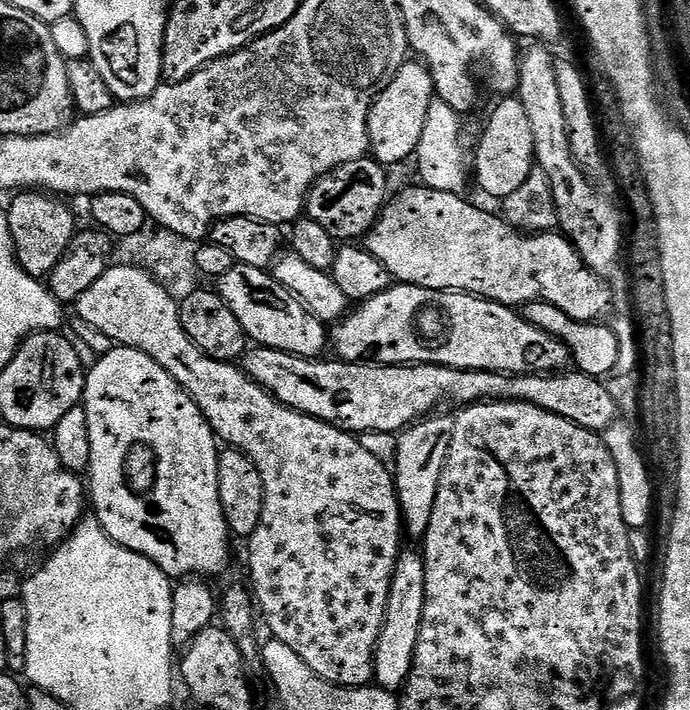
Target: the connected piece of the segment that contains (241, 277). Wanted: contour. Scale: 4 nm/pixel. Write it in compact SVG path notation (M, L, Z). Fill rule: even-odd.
M233 263L232 268L218 278L218 284L220 296L226 306L234 310L234 318L242 322L242 330L253 345L282 350L311 360L325 355L325 321L319 320L289 288L283 288L272 277L271 271Z

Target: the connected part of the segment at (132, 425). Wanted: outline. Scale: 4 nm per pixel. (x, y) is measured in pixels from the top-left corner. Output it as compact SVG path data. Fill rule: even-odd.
M112 346L109 349L93 368L91 365L87 369L84 377L82 406L86 410L86 426L90 430L90 462L86 469L86 488L90 493L91 511L96 521L106 530L106 534L114 538L114 542L150 558L150 562L154 562L154 566L162 569L169 578L188 578L196 573L212 578L215 572L222 571L228 564L228 540L230 541L228 523L222 514L222 502L218 498L218 462L220 461L220 452L218 447L216 448L218 437L206 422L202 410L198 410L198 406L190 398L190 394L186 394L186 390L182 390L179 382L170 374L166 374L166 370L162 370L162 366L154 362L154 358L133 348Z

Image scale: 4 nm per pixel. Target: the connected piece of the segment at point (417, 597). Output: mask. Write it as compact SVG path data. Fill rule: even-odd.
M401 551L396 559L390 582L390 594L384 611L384 623L380 625L378 642L372 650L372 674L375 683L393 694L403 688L418 646L418 630L422 622L422 606L426 606L426 566L419 551Z

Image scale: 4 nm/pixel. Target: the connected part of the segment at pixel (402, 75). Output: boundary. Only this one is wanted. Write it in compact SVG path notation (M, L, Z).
M405 62L392 79L384 85L372 101L372 109L368 111L368 147L373 160L385 166L400 164L403 160L411 161L416 155L416 147L422 138L422 126L426 126L426 114L430 110L436 96L436 87L432 81L430 70L422 62Z

